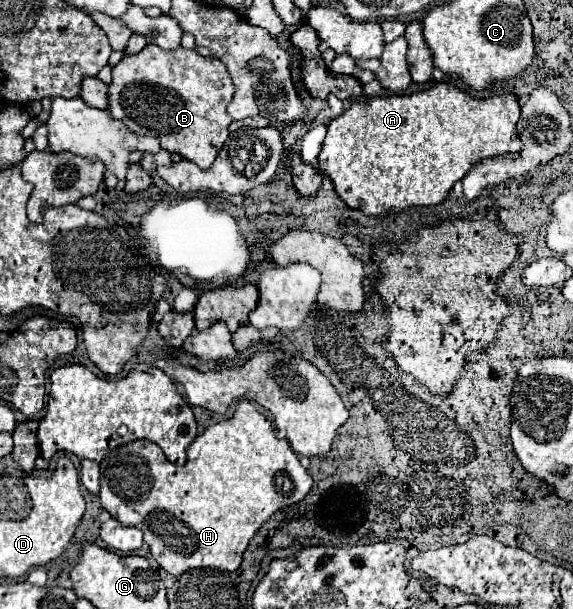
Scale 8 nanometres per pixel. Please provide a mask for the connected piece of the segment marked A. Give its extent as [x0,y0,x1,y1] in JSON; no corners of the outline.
[317,83,521,217]

